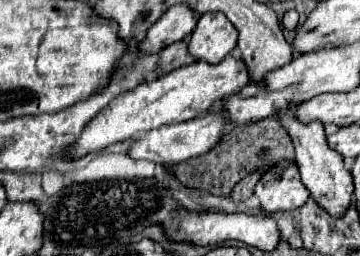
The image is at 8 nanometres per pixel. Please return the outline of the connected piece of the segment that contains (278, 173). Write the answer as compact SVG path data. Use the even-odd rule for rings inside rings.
M279 162L273 170L265 172L255 186L255 194L261 200L261 208L269 212L297 210L309 198L309 190L301 182L295 162Z

